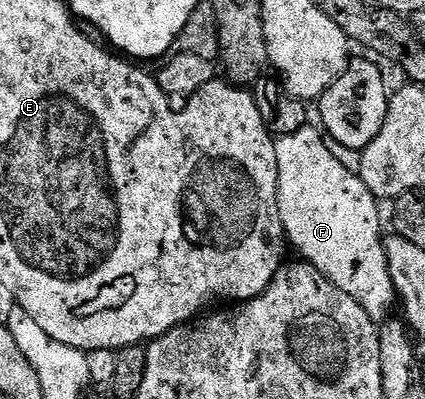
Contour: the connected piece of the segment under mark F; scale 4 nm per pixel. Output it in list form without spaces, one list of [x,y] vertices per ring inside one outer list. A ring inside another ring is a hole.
[[[308,125],[297,129],[297,133],[280,135],[275,139],[279,212],[287,242],[299,254],[296,256],[302,262],[310,263],[333,285],[337,285],[337,289],[349,293],[349,297],[353,297],[353,301],[357,301],[357,305],[361,305],[361,309],[365,309],[371,319],[386,320],[392,314],[391,306],[394,303],[396,306],[397,296],[383,248],[385,230],[379,224],[380,200],[376,199],[365,181],[361,181],[352,168],[350,171],[337,156],[331,155],[327,148],[328,140],[321,134],[320,128],[315,127]]]

